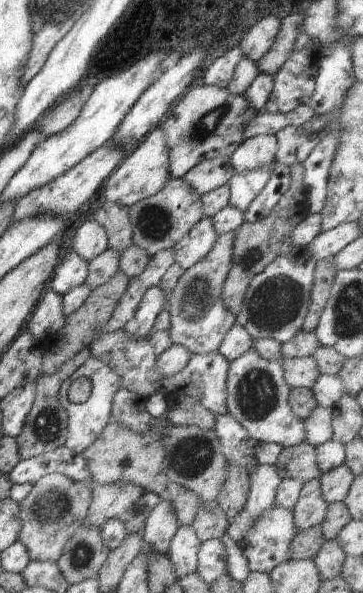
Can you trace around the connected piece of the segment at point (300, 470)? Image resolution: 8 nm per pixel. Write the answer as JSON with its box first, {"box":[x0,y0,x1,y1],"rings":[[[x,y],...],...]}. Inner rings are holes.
{"box":[274,442,322,484],"rings":[[[305,442],[283,448],[274,466],[282,479],[293,478],[302,484],[322,474],[316,460],[315,448]]]}

